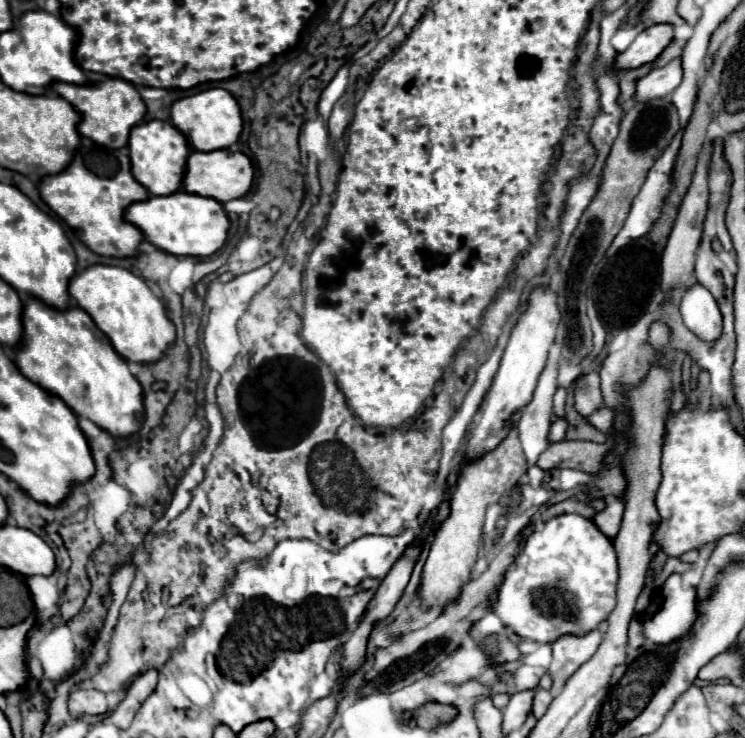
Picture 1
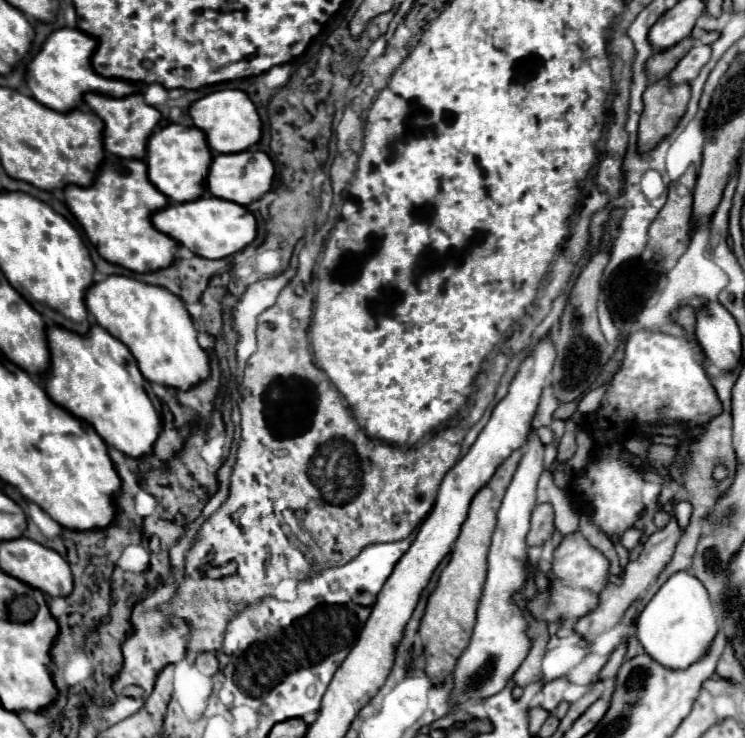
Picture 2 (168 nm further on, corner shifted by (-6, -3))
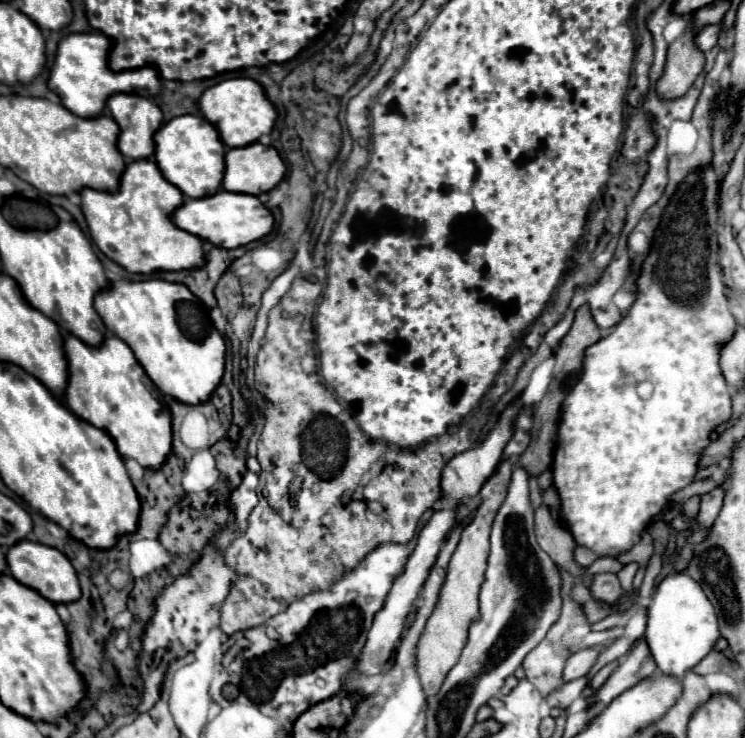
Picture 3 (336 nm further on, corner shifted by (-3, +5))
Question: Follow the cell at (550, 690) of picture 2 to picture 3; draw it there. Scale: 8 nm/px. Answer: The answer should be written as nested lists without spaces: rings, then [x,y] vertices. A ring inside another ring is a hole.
[[[595,645],[595,647],[587,647],[583,651],[573,653],[567,659],[567,665],[565,665],[565,671],[563,671],[563,681],[573,681],[573,679],[587,675],[587,671],[597,663],[597,657],[605,647],[607,645]]]

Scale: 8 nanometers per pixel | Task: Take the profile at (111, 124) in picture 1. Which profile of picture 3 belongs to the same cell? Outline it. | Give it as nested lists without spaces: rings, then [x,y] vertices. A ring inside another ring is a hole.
[[[119,93],[107,101],[107,111],[121,127],[119,151],[127,159],[149,159],[151,151],[155,151],[151,135],[163,123],[161,109],[145,97]]]

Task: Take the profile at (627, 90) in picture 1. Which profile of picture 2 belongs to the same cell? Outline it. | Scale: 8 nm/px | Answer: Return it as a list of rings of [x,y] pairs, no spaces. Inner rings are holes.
[[[686,37],[678,45],[666,49],[666,51],[654,53],[650,57],[650,63],[646,63],[646,75],[650,75],[650,83],[656,83],[664,75],[668,75],[678,65],[678,61],[690,51],[692,45],[694,45],[694,39]]]

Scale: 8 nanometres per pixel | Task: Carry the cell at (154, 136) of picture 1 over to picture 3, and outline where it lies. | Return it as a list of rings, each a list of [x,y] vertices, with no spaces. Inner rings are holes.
[[[197,115],[175,117],[155,133],[155,145],[155,161],[163,177],[179,187],[185,197],[201,199],[221,189],[219,179],[223,179],[223,151],[227,151],[227,147],[219,139],[219,131],[215,131],[207,119]]]

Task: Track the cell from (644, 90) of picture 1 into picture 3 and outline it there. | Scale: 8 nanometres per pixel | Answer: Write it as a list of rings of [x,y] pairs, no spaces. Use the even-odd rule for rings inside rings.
[[[721,23],[705,25],[705,27],[697,33],[697,47],[699,47],[701,51],[709,51],[713,45],[717,45],[719,33],[721,33]]]

